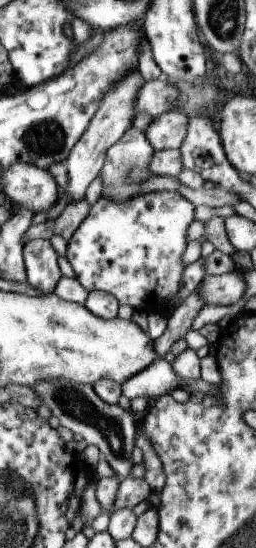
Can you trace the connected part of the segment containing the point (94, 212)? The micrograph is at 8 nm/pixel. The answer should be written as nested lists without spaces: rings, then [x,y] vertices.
[[[152,191],[135,196],[127,203],[113,203],[99,198],[85,221],[68,240],[67,260],[72,264],[77,280],[88,290],[113,294],[121,304],[129,304],[134,311],[158,311],[161,315],[172,312],[173,298],[179,292],[185,270],[183,254],[187,248],[187,232],[195,221],[195,206],[175,191]]]

